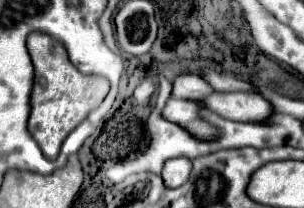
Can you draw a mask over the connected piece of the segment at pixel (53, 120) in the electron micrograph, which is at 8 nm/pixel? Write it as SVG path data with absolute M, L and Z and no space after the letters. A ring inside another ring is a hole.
M31 33L27 37L27 49L35 67L35 85L31 95L31 115L29 115L29 133L41 147L47 159L55 159L59 155L59 147L63 139L87 119L87 115L101 105L105 95L109 93L109 81L97 75L79 73L61 43L43 33Z

